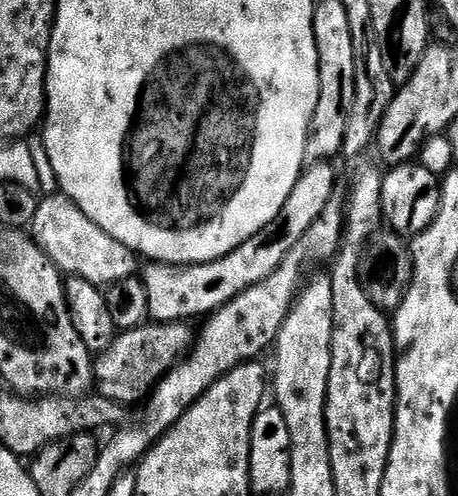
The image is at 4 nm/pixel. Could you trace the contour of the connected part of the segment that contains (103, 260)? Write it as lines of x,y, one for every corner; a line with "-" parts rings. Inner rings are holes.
61,193
45,196
39,202
32,224
32,238
63,276
92,281
103,289
112,283
135,278
140,271
139,256
116,241
116,237
104,233
96,221
92,221
67,195

